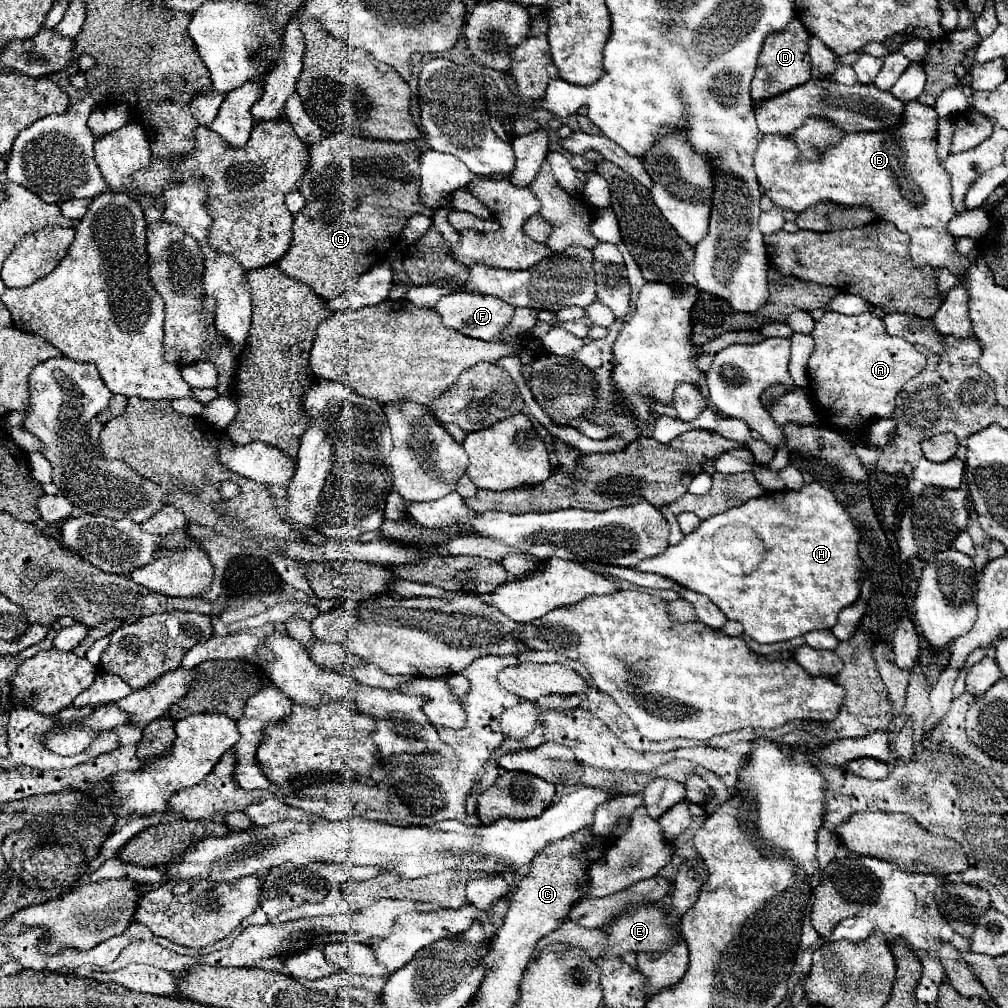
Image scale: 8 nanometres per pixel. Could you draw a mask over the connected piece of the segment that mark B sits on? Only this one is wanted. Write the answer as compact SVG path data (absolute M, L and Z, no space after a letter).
M914 100L906 104L904 122L898 128L884 132L844 134L838 144L834 144L824 152L824 156L820 156L820 160L798 160L800 156L798 148L794 140L788 136L780 136L780 134L764 136L754 154L754 170L762 194L766 194L774 202L774 208L760 214L760 232L774 234L782 230L786 222L784 210L792 210L800 214L810 206L826 200L840 206L866 206L872 208L876 216L892 222L900 232L906 232L910 236L910 256L916 266L930 264L932 268L948 268L958 276L966 274L964 260L956 252L956 244L954 244L956 238L946 228L948 222L956 216L956 210L952 206L948 172L944 170L942 162L936 156L936 124L938 124L936 110L932 106L924 106Z

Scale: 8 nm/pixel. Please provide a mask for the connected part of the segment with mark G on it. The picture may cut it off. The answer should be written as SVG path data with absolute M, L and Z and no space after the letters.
M328 134L322 142L318 144L312 144L312 150L308 152L310 154L310 160L308 160L308 170L304 172L304 176L300 178L300 186L298 190L302 192L302 196L310 196L306 198L306 204L304 208L294 214L294 238L292 238L292 244L288 248L288 252L284 254L284 260L278 262L280 270L304 284L308 284L320 298L324 300L332 300L336 298L338 294L344 292L344 288L348 288L348 284L354 284L358 280L360 274L364 274L372 264L376 262L382 262L388 258L388 252L390 252L390 246L396 246L398 244L398 238L400 238L400 232L404 228L404 224L408 222L410 216L414 214L426 214L432 218L434 210L430 208L424 208L424 204L420 204L420 196L418 196L418 190L420 190L420 154L422 150L418 148L418 144L412 140L412 142L392 142L392 140L368 140L368 138L360 138L360 136L350 136L350 134Z

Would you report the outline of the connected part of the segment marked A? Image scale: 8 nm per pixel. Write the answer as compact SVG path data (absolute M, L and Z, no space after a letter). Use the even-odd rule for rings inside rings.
M826 312L814 330L814 352L808 360L808 390L810 398L826 420L840 434L848 434L850 442L862 442L868 424L876 418L890 418L894 412L894 400L902 386L914 378L926 364L926 356L910 342L898 336L890 336L884 324L874 314L844 316L838 312ZM860 418L856 428L848 428L848 422Z

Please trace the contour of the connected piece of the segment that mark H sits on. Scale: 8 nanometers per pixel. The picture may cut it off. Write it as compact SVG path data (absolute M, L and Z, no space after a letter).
M810 482L802 490L766 492L738 508L716 514L704 520L696 532L684 536L678 546L670 546L664 554L648 558L634 568L670 576L680 586L706 594L728 620L740 622L752 640L774 644L812 630L830 630L838 622L838 612L858 600L860 576L866 570L858 556L858 542L860 532L850 512L830 490Z

